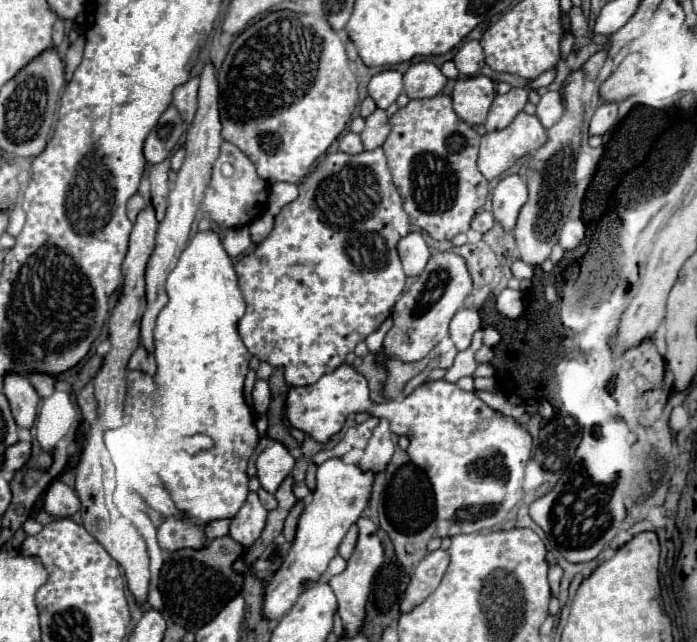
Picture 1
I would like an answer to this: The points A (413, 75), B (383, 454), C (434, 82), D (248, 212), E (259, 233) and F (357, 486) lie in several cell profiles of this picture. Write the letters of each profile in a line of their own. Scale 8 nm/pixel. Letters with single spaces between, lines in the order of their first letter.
A C
B
D
E
F

